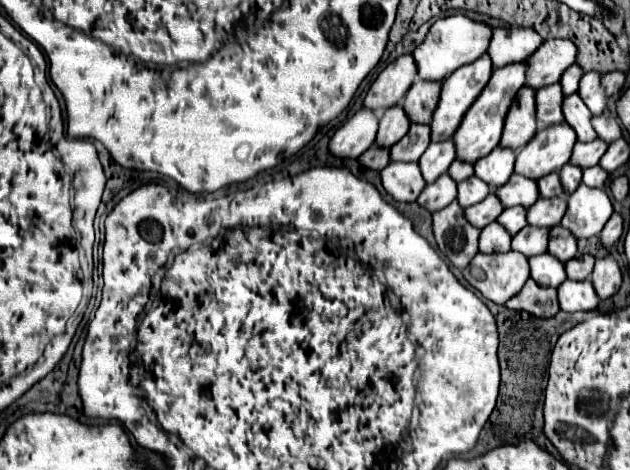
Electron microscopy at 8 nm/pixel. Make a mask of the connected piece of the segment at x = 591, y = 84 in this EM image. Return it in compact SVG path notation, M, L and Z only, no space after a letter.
M597 72L583 74L579 80L579 90L577 90L577 94L581 96L581 100L585 100L585 106L589 108L589 112L593 116L599 116L605 110L605 102L607 102L605 90L603 90L599 78L601 78L601 74L597 74Z

